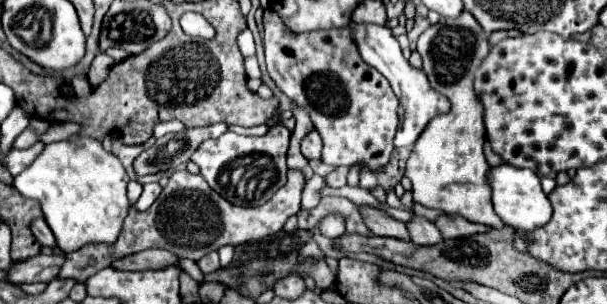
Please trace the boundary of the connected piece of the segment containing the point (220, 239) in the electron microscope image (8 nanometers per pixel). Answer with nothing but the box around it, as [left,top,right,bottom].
[57,169,303,283]

